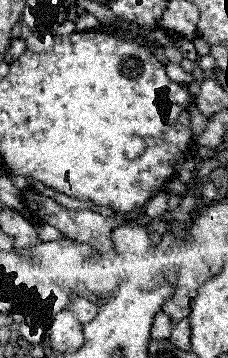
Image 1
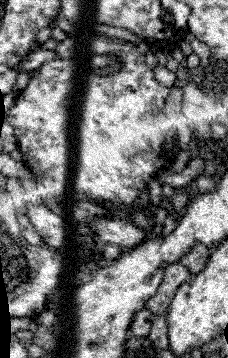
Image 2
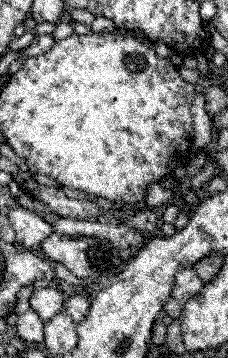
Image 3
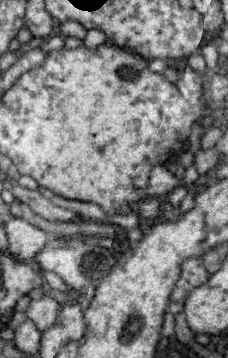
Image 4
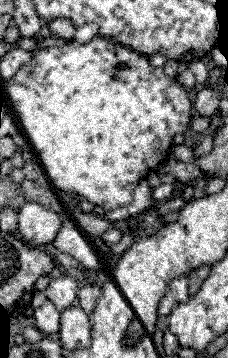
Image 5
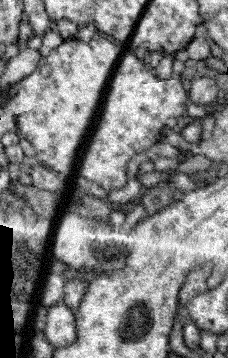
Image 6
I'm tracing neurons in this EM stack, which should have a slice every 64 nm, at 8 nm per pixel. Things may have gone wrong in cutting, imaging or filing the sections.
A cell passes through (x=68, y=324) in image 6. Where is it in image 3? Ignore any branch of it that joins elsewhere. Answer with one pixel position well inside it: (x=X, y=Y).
(x=60, y=331)

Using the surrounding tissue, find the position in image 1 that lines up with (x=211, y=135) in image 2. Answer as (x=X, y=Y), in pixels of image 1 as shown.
(x=218, y=142)

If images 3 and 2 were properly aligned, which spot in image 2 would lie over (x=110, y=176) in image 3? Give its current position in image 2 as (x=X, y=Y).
(x=92, y=169)

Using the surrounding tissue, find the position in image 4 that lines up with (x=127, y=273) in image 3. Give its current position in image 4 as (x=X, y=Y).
(x=133, y=261)

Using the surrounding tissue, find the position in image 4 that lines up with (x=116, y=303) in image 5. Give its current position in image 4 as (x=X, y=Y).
(x=112, y=296)

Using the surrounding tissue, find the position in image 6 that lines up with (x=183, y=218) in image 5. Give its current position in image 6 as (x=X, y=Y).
(x=188, y=204)

